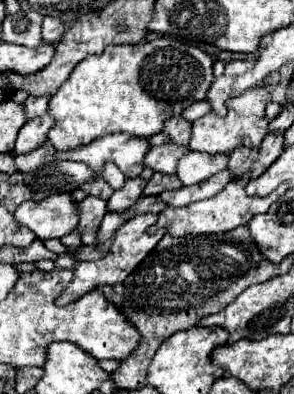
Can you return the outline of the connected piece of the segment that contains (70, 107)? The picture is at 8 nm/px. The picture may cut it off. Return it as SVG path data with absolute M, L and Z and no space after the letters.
M161 36L137 46L107 46L103 54L93 54L79 62L73 74L65 80L65 84L51 96L47 114L55 120L55 126L49 130L47 138L59 152L75 150L113 132L149 138L163 130L165 120L179 116L189 104L203 100L211 82L213 82L211 56L201 48L185 44L177 38Z

